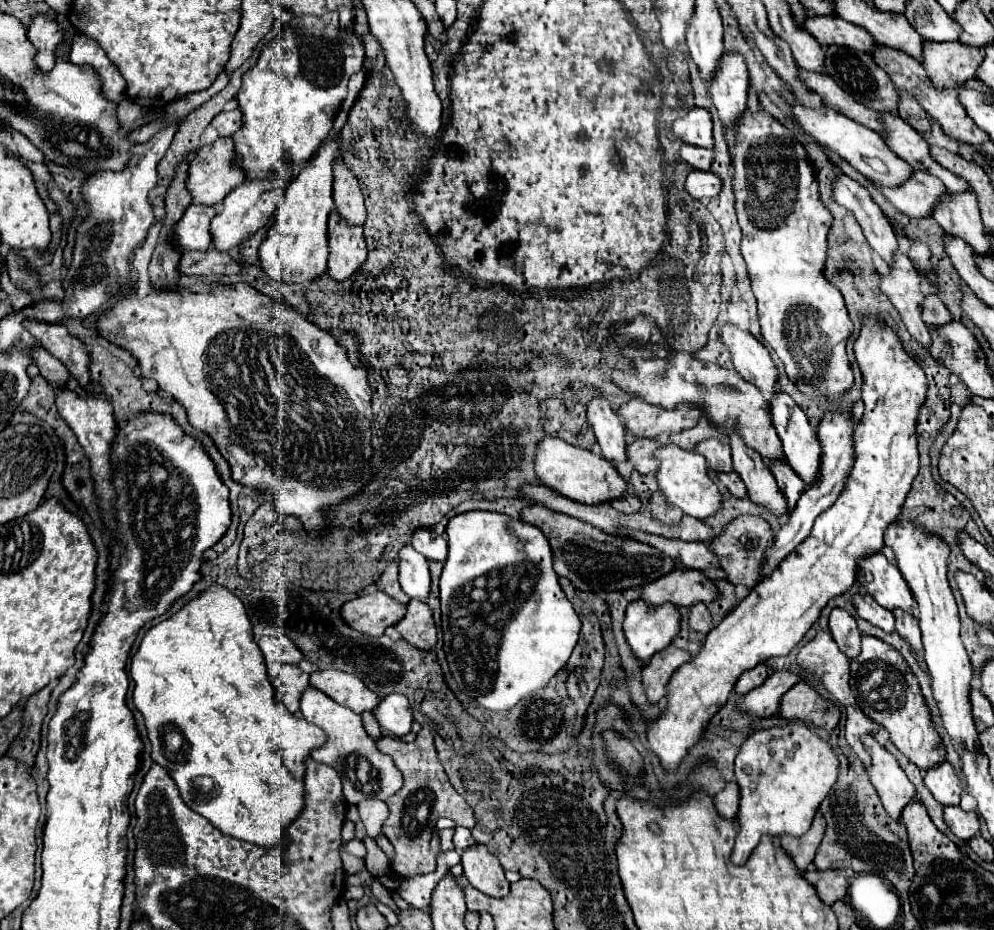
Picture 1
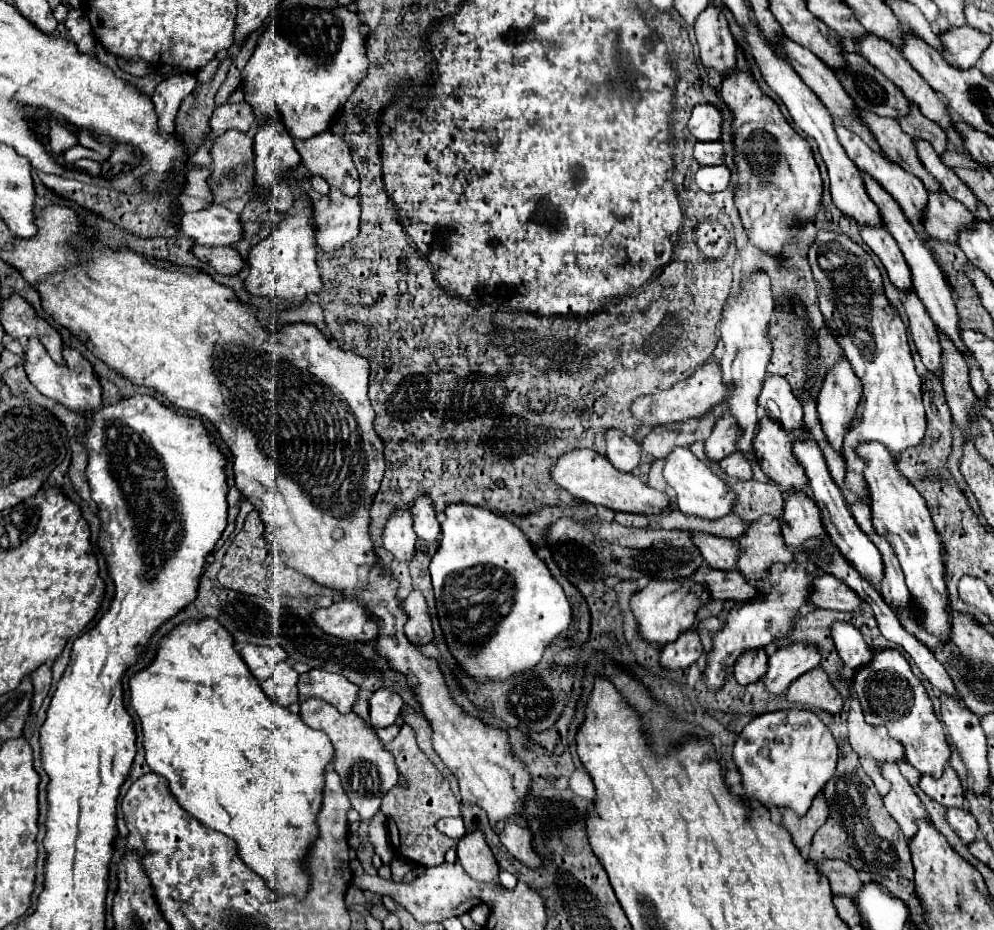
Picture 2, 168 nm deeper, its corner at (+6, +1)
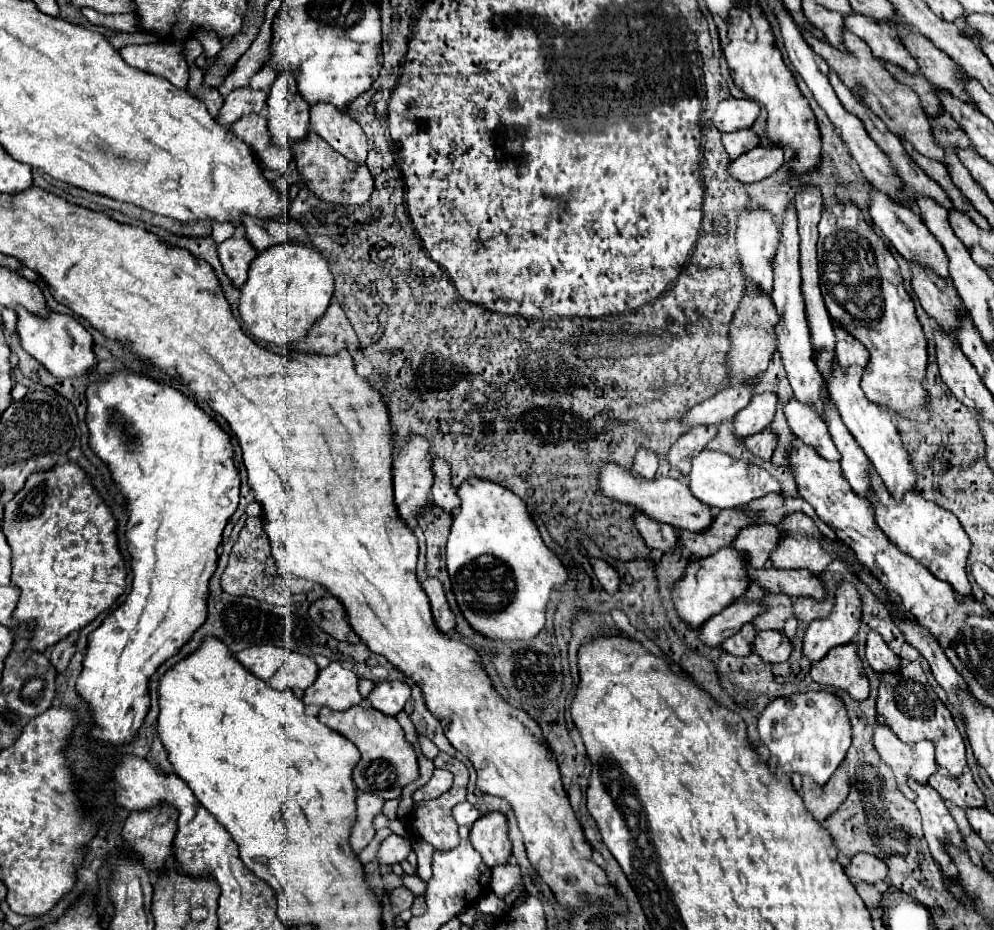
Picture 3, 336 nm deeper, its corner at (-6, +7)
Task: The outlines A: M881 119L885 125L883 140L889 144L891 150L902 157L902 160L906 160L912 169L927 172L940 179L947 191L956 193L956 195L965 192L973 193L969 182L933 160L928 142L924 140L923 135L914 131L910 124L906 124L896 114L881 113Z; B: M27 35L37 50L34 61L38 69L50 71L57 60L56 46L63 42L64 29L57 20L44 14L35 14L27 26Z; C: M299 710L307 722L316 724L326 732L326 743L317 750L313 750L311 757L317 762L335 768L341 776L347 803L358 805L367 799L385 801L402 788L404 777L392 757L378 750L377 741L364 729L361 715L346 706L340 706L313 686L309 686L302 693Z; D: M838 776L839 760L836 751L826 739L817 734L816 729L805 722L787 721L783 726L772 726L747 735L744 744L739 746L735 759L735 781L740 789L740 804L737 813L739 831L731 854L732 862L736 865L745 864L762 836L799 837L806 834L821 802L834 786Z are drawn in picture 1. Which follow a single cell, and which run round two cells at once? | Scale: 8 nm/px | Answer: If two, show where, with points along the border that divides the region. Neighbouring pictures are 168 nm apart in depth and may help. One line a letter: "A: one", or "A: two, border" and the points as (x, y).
A: one
B: one
C: one
D: one

